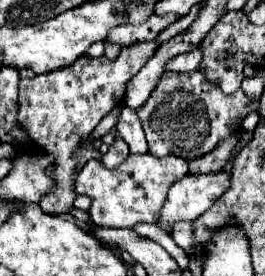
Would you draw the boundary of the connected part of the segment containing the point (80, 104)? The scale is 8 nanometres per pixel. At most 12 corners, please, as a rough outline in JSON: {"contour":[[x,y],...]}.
{"contour":[[157,41],[113,61],[83,55],[19,81],[19,123],[57,157],[39,203],[61,215],[71,179],[100,151],[87,143],[121,103]]}

